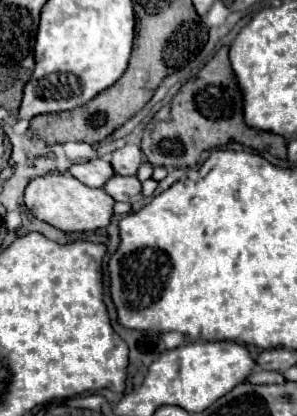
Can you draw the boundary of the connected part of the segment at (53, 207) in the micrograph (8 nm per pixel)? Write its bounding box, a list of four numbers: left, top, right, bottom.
[23,173,115,233]

